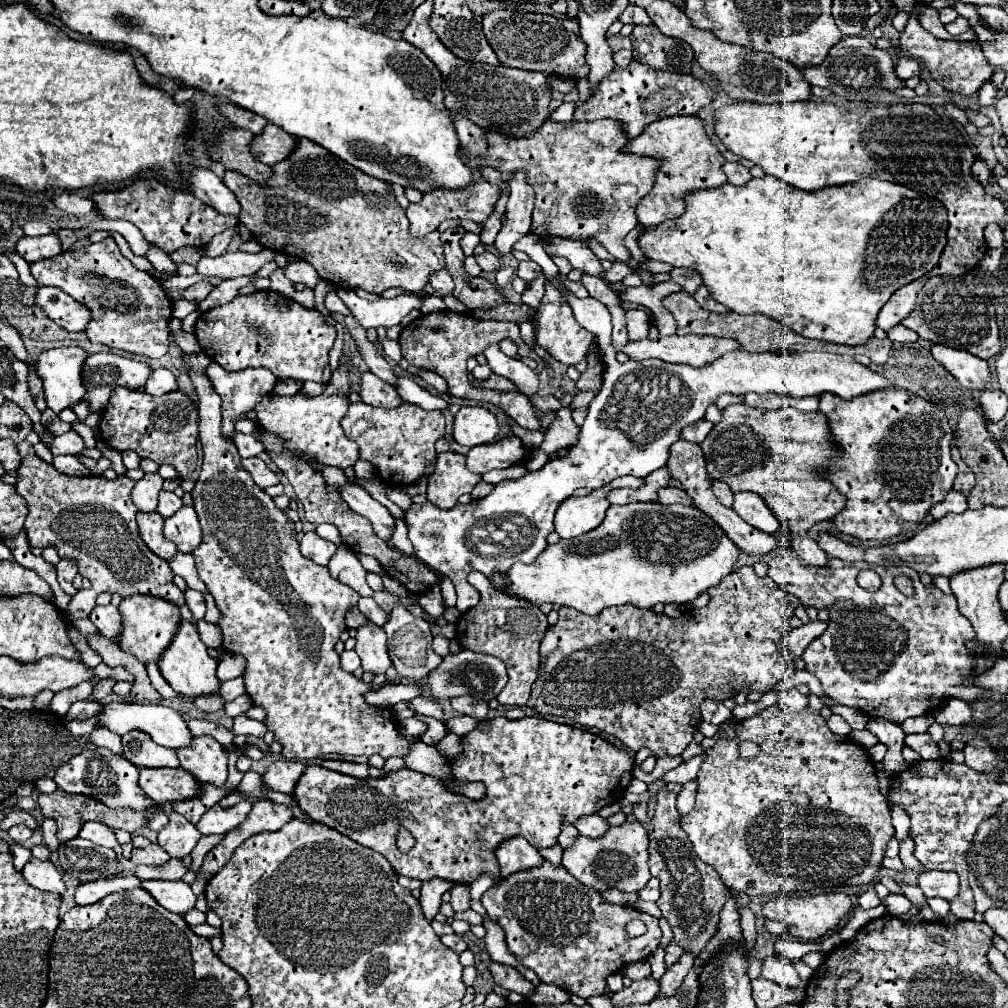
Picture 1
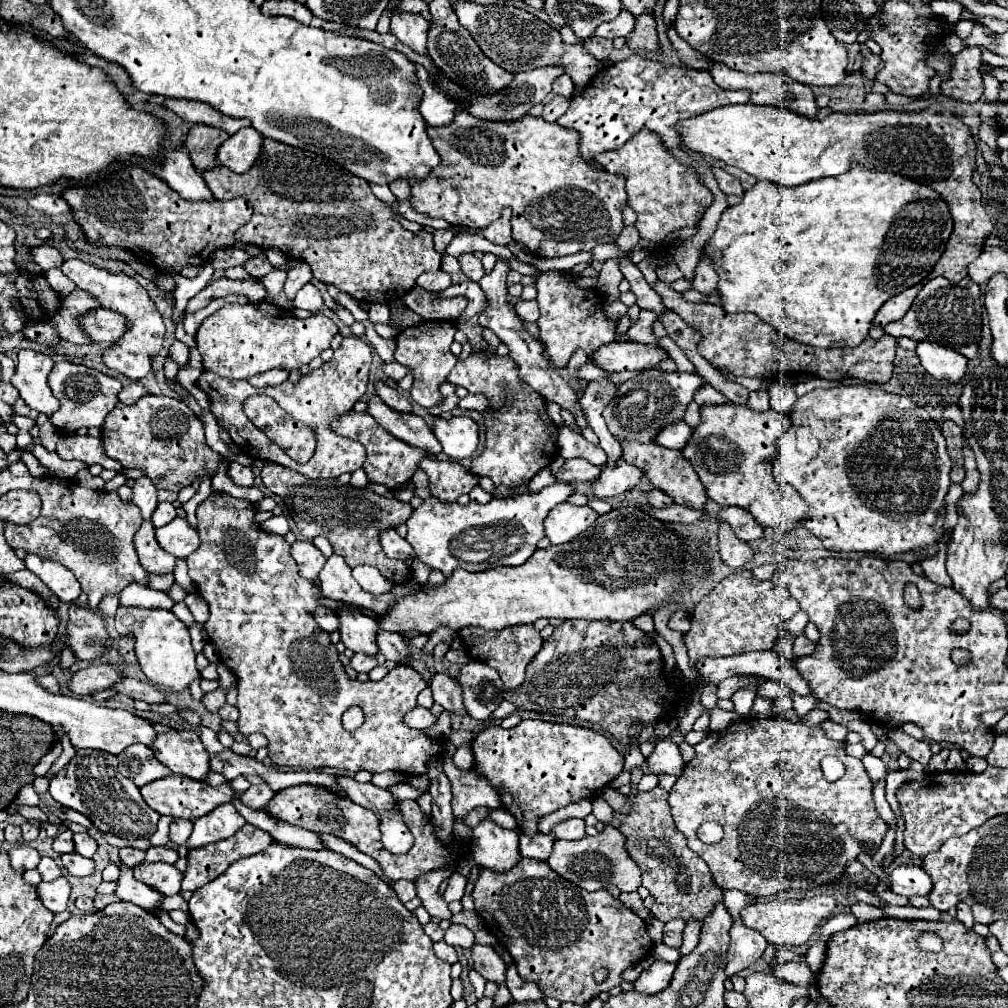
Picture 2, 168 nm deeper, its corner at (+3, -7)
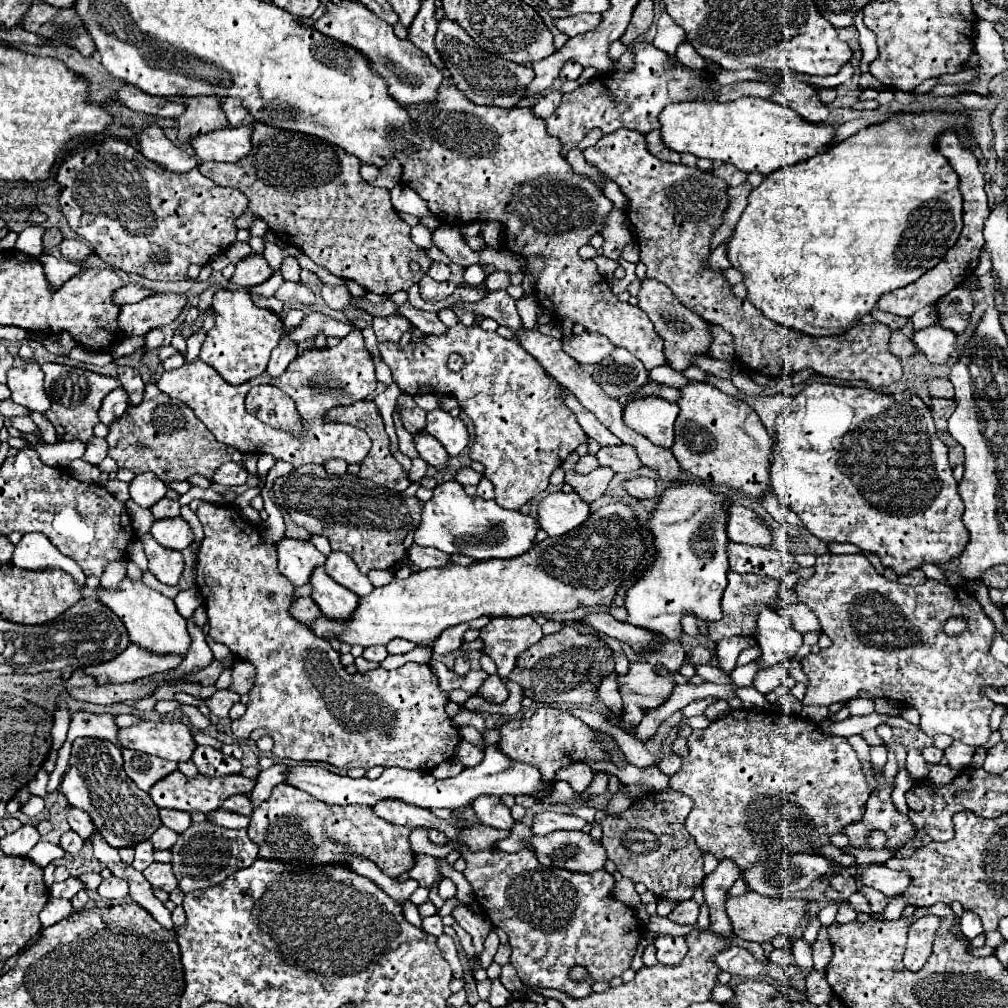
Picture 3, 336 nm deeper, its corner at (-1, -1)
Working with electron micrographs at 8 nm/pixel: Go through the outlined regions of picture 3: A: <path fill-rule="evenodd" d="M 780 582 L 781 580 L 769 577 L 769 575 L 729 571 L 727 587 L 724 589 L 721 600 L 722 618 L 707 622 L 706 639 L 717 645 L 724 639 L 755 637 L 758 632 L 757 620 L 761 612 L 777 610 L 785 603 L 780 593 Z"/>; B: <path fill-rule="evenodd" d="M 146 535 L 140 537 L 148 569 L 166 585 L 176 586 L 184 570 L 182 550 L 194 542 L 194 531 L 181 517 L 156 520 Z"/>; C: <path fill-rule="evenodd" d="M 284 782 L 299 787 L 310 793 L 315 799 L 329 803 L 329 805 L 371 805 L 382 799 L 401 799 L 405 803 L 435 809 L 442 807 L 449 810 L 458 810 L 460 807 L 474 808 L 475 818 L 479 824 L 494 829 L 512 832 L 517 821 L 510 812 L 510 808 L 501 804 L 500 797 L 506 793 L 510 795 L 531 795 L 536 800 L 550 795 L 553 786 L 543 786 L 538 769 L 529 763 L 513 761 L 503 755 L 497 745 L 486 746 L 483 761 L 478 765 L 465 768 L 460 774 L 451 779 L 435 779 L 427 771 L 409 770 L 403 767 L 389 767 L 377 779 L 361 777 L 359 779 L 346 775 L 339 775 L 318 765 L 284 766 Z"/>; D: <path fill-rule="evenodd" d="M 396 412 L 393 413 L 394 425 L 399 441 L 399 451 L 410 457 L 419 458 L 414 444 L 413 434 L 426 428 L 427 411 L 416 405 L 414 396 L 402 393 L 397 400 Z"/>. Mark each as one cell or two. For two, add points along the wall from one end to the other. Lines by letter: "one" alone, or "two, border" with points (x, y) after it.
A: one
B: two, border (149, 531), (163, 546), (181, 552)
C: two, border (499, 798), (493, 794), (482, 795), (471, 805)
D: two, border (396, 411), (402, 425), (412, 434)

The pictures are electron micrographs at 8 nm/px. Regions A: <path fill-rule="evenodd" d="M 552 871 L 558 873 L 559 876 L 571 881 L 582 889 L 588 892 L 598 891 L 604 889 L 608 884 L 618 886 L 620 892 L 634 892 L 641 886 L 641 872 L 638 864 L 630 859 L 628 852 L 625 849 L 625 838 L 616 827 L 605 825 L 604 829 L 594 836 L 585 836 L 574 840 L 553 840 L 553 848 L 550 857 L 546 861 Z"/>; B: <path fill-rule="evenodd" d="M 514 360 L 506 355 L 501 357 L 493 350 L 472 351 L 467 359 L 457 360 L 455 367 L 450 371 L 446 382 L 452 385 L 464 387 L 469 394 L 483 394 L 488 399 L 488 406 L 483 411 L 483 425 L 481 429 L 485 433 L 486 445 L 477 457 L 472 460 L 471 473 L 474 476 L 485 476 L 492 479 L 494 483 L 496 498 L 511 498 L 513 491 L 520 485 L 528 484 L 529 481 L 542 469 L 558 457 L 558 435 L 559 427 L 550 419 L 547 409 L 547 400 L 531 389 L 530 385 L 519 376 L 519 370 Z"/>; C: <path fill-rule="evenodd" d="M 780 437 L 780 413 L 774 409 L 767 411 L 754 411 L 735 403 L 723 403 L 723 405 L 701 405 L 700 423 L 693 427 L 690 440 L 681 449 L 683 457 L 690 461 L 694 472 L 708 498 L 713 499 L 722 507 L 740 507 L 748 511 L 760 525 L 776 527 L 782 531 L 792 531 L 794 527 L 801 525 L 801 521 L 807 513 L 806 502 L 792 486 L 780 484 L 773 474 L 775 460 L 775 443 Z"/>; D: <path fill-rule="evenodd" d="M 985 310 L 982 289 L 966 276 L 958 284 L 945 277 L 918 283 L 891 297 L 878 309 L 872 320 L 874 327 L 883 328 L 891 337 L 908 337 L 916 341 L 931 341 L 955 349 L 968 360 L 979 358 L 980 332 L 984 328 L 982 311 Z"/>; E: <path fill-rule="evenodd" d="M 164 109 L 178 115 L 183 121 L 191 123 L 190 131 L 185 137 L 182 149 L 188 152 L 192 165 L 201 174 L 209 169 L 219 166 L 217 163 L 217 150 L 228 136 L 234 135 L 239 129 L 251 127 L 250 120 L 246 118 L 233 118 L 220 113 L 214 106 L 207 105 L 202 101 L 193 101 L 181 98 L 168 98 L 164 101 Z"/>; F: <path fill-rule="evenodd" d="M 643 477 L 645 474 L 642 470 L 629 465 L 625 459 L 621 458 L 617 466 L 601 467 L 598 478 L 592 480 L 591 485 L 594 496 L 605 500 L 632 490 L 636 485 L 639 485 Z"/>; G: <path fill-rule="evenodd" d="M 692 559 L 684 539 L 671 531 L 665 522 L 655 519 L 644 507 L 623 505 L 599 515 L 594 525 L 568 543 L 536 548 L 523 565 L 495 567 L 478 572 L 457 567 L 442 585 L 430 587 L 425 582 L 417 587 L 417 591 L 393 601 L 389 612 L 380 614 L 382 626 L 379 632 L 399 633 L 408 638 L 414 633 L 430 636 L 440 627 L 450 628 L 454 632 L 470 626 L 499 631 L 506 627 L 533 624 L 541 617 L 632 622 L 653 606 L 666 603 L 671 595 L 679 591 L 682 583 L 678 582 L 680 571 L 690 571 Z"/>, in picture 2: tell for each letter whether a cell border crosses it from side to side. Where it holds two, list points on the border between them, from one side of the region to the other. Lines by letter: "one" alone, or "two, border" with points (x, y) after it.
A: one
B: one
C: one
D: two, border (923, 283), (905, 313), (897, 320), (888, 322), (883, 328)
E: two, border (192, 125), (202, 122), (222, 128), (229, 135)
F: one
G: one

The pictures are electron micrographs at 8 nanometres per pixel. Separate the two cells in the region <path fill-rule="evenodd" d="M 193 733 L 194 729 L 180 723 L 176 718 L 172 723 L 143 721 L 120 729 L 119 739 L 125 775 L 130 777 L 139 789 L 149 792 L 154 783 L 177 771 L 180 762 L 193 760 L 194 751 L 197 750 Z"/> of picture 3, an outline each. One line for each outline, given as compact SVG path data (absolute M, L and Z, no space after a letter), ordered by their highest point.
M178 719L172 723L143 721L120 729L121 748L149 753L162 759L180 764L193 760L197 750L194 729Z
M121 748L121 753L125 775L130 777L142 791L149 792L154 783L178 770L178 763L149 753L129 748Z

